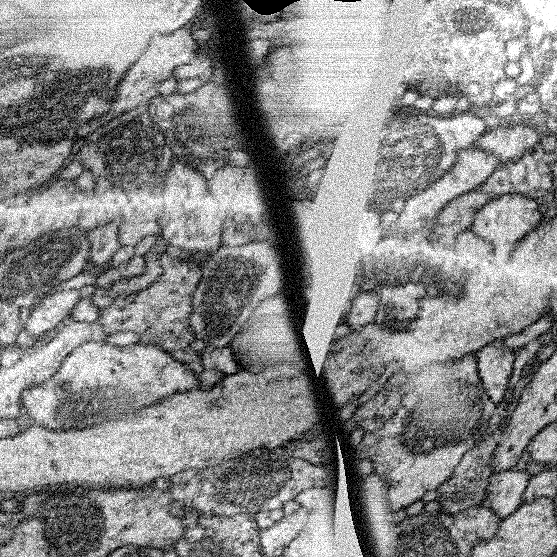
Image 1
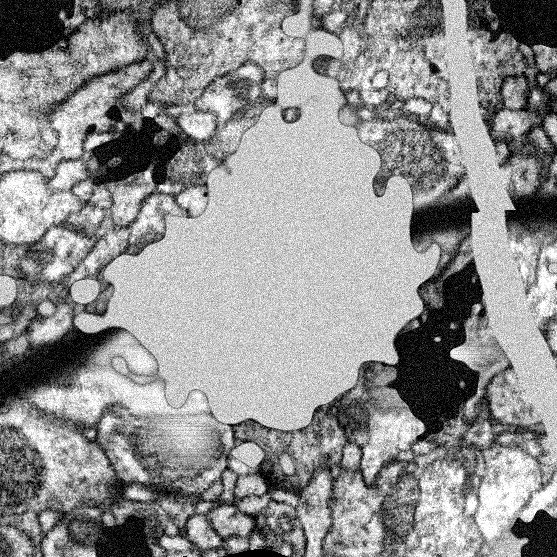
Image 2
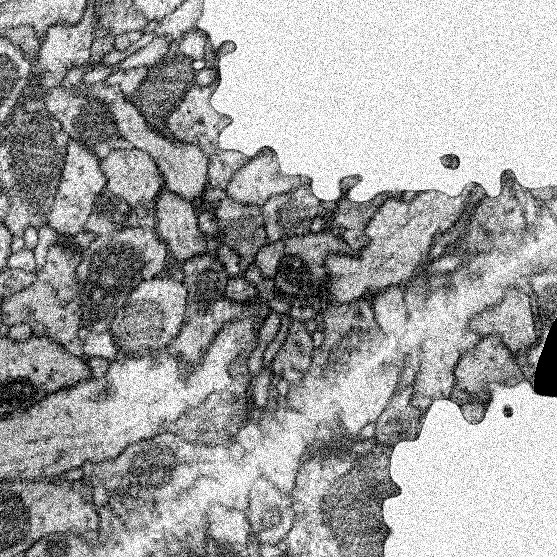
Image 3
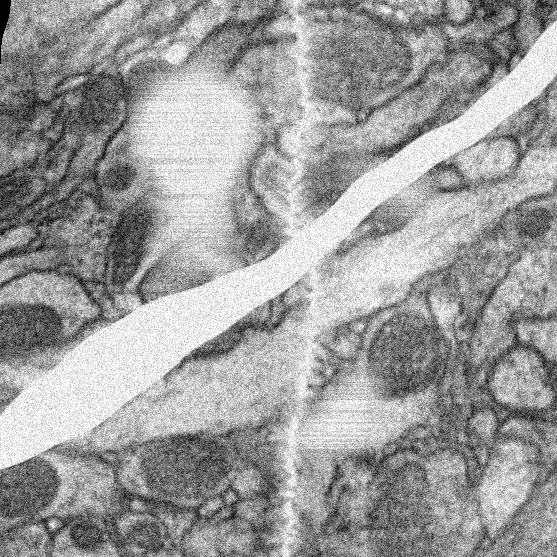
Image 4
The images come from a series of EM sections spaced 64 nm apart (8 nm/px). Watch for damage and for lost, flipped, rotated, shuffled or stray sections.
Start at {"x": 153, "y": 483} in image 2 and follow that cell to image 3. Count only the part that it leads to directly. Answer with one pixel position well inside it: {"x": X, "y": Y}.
{"x": 158, "y": 468}

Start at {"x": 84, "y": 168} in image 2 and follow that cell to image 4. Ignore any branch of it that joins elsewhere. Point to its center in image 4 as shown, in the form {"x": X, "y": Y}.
{"x": 45, "y": 117}

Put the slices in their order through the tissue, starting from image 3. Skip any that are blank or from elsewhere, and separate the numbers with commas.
3, 1, 4, 2

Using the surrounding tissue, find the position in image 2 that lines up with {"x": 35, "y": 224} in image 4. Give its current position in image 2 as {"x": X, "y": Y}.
{"x": 69, "y": 307}

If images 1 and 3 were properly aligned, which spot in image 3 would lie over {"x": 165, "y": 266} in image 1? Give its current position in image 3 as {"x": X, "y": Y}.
{"x": 48, "y": 254}

